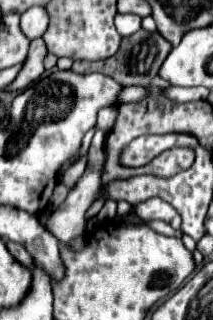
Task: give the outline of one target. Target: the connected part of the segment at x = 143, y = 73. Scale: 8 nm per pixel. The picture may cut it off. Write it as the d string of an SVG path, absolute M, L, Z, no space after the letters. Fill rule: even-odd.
M139 30L139 32L121 40L121 46L119 46L115 56L111 56L107 60L99 60L99 62L73 62L73 70L77 74L101 72L101 74L117 80L121 86L143 86L143 88L147 88L151 84L151 80L157 76L169 50L171 50L171 44L159 32L149 34L145 30Z

